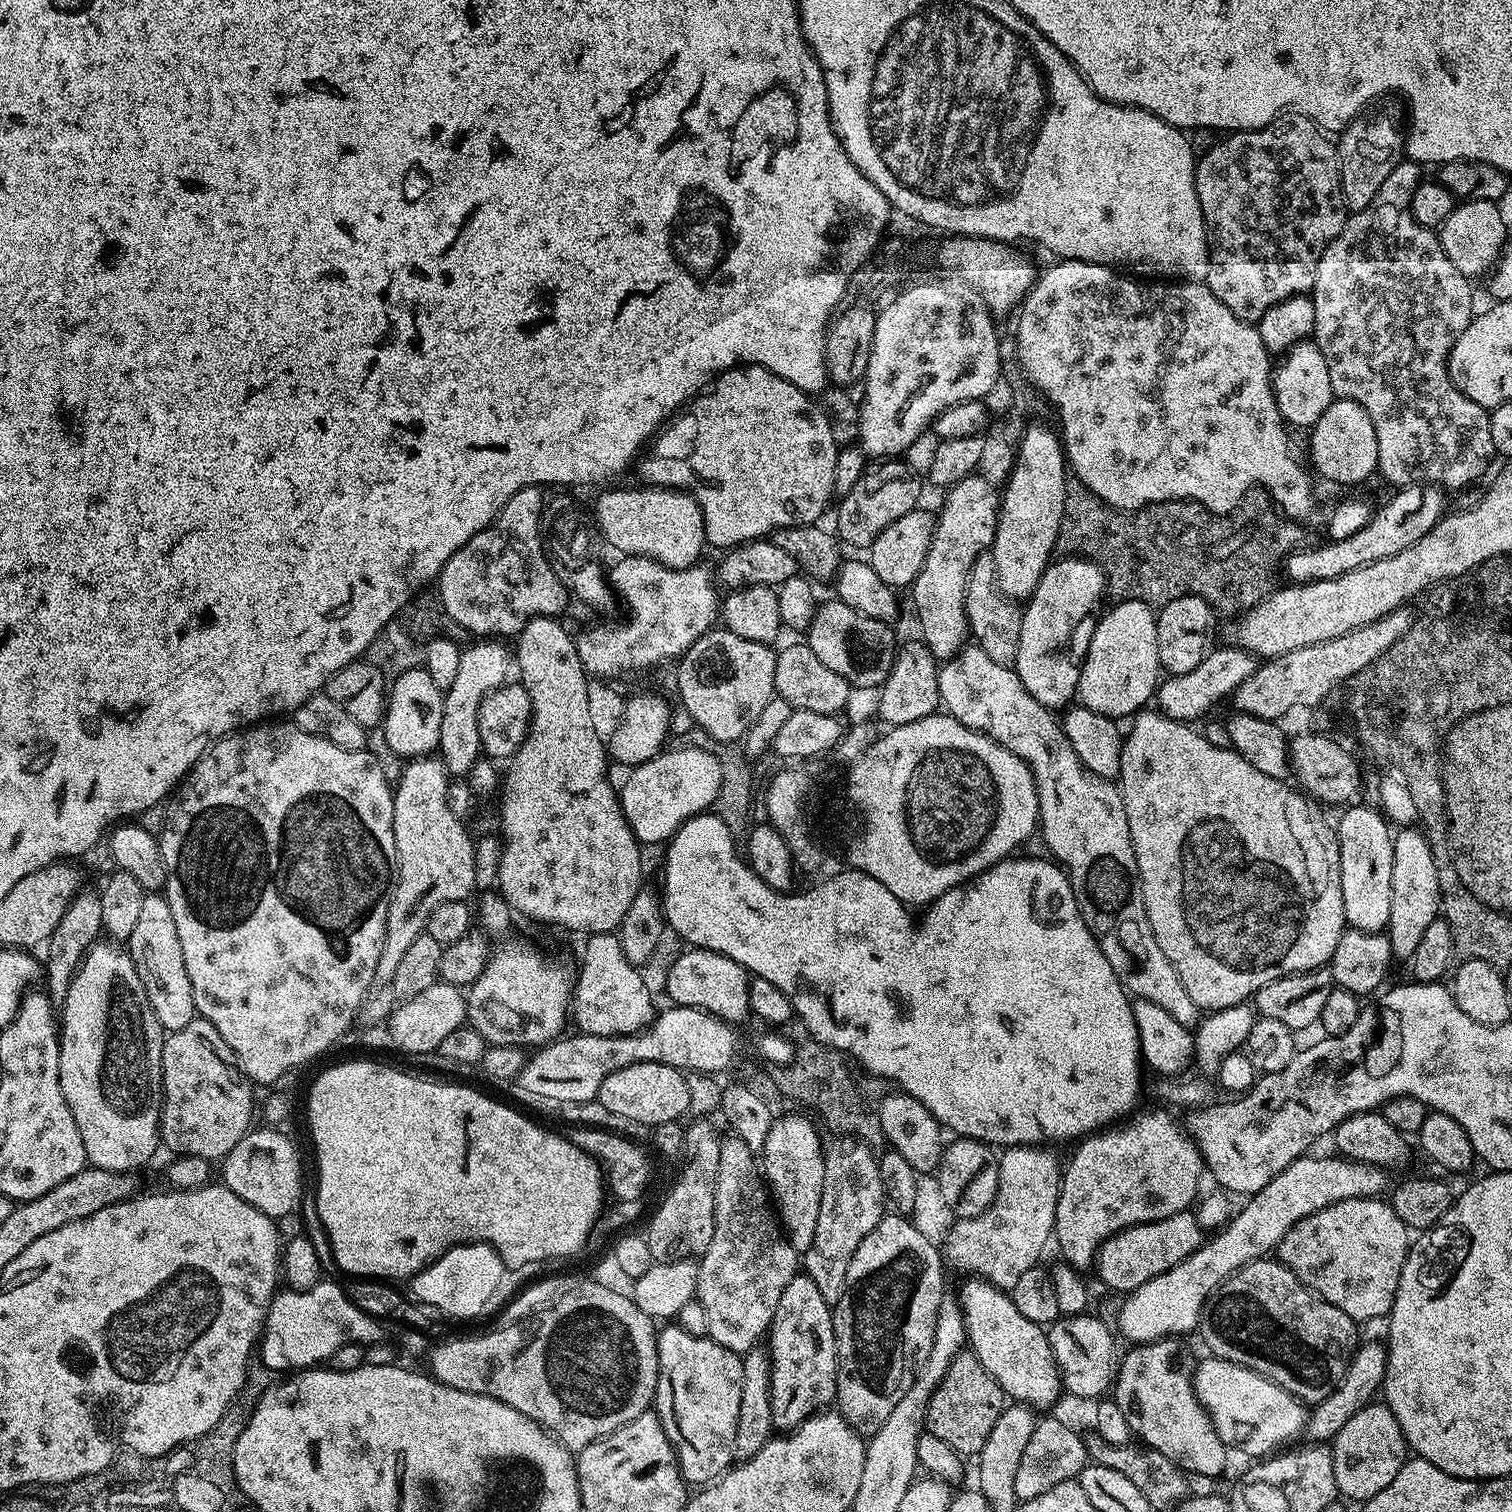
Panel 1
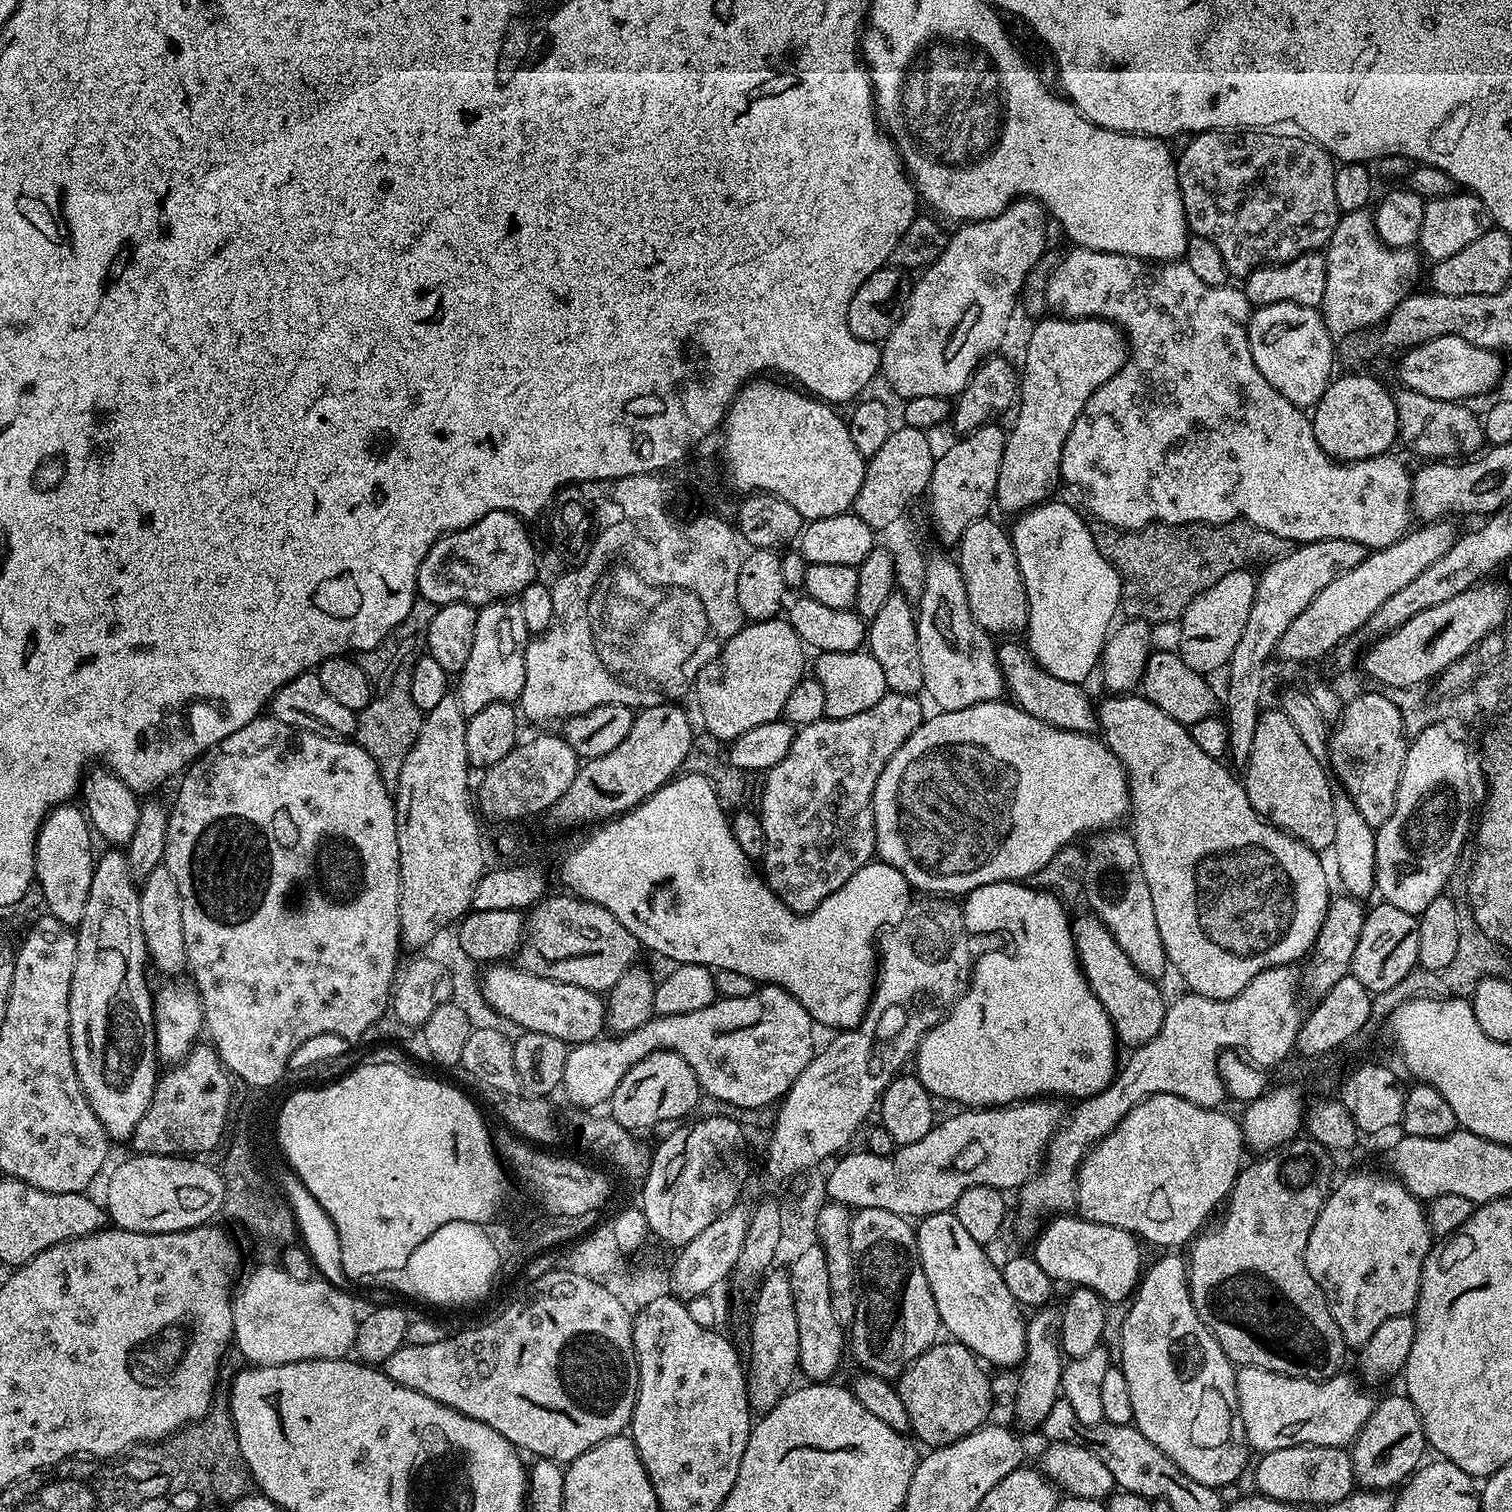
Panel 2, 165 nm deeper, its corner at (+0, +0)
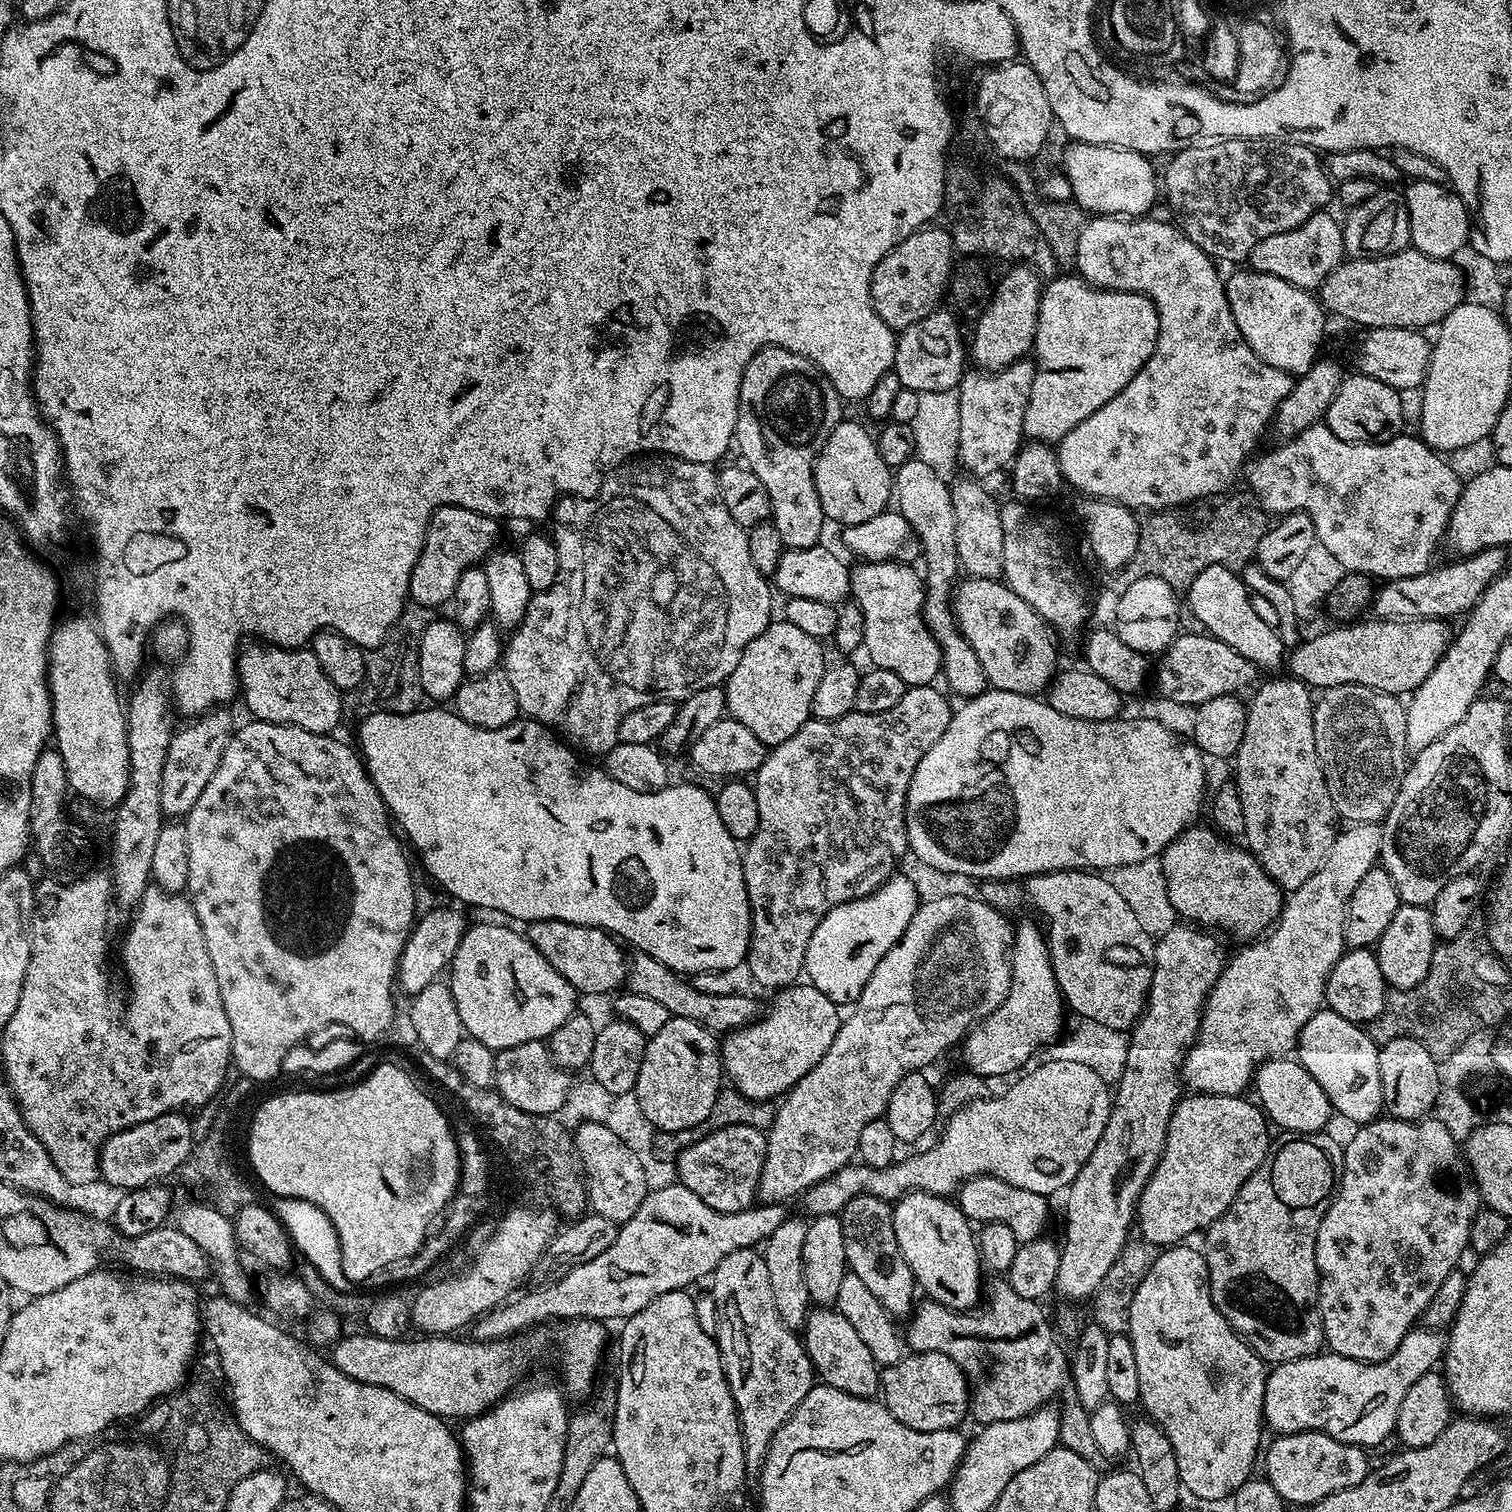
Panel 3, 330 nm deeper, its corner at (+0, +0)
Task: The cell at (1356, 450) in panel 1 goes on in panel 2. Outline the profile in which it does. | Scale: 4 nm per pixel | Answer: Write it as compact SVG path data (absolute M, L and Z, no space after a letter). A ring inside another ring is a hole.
M1337 375L1326 394L1322 394L1315 408L1311 409L1310 419L1318 446L1337 462L1383 456L1398 440L1396 397L1372 376Z

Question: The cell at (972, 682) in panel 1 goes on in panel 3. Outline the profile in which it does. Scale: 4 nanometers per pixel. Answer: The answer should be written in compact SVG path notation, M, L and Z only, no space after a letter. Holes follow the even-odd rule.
M915 458L908 460L894 472L894 504L920 539L924 564L924 621L940 647L942 680L948 683L949 693L957 692L960 698L977 696L986 688L982 662L978 662L978 654L974 654L952 615L952 593L958 573L958 538L954 538L954 502L950 502L949 481L925 462Z

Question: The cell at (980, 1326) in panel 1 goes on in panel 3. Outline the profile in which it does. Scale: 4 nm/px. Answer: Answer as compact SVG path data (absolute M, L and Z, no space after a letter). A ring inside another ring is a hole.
M907 1192L905 1196L895 1201L892 1221L894 1238L898 1238L898 1250L902 1250L906 1266L910 1266L919 1291L927 1299L945 1304L955 1312L975 1309L981 1303L982 1261L978 1236L959 1203L953 1202L947 1196Z

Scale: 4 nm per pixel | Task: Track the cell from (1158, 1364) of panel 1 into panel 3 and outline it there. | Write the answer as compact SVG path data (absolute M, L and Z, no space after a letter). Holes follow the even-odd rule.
M1181 1242L1175 1246L1168 1246L1163 1249L1164 1252L1155 1257L1153 1259L1152 1265L1146 1270L1146 1274L1142 1278L1142 1282L1138 1282L1138 1290L1134 1294L1134 1302L1130 1302L1130 1326L1127 1330L1127 1335L1130 1338L1130 1342L1134 1346L1134 1362L1138 1366L1138 1390L1140 1391L1140 1398L1138 1401L1139 1407L1144 1407L1146 1411L1147 1419L1151 1420L1153 1423L1157 1425L1164 1432L1166 1438L1169 1439L1170 1446L1173 1447L1174 1456L1177 1458L1178 1464L1178 1474L1180 1475L1180 1487L1183 1489L1185 1493L1188 1492L1192 1496L1197 1496L1200 1500L1224 1500L1227 1501L1229 1497L1233 1495L1234 1492L1238 1490L1240 1486L1244 1482L1246 1482L1249 1477L1253 1475L1254 1470L1252 1467L1257 1467L1258 1457L1262 1452L1262 1444L1260 1448L1260 1428L1263 1429L1265 1427L1264 1422L1264 1395L1266 1394L1266 1382L1268 1381L1268 1372L1266 1371L1266 1362L1265 1360L1257 1354L1254 1349L1248 1345L1245 1340L1237 1334L1236 1331L1230 1326L1230 1322L1226 1322L1226 1318L1222 1318L1222 1314L1218 1310L1218 1306L1214 1306L1214 1302L1212 1301L1212 1295L1210 1294L1210 1290L1208 1289L1208 1267L1206 1266L1206 1262L1204 1261L1204 1253L1201 1251L1199 1247L1196 1248L1187 1248L1189 1245L1187 1243Z

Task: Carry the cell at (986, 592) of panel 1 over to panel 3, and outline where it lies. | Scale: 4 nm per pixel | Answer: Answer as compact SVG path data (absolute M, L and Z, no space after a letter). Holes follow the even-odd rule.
M964 474L950 484L950 502L954 502L954 538L958 538L959 567L971 578L1000 580L1004 575L1004 535L1000 517L1001 501L995 500L979 479Z

